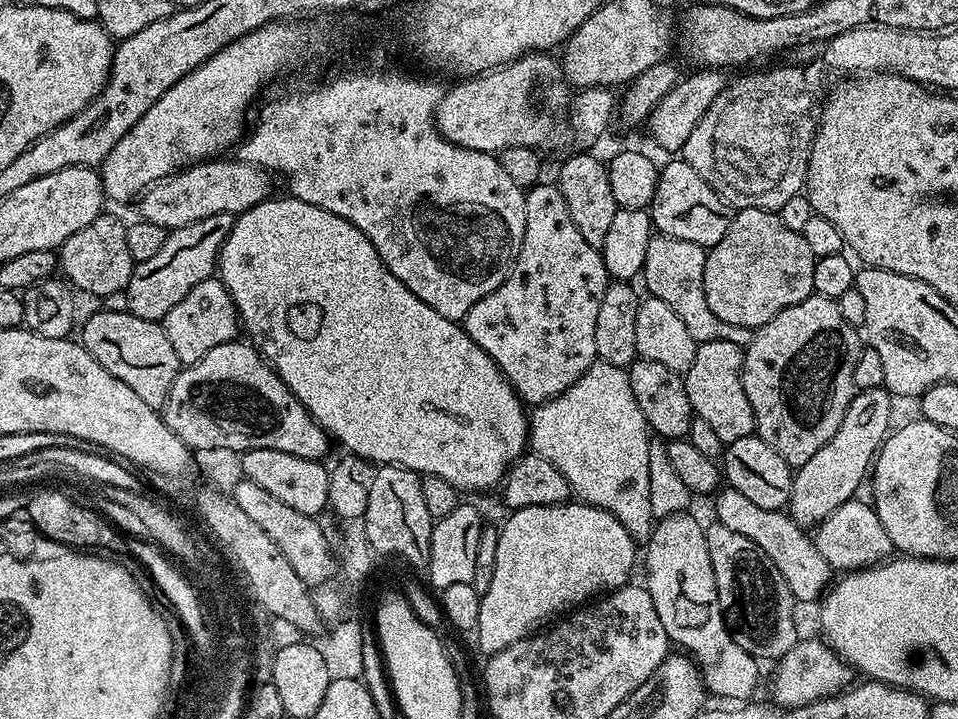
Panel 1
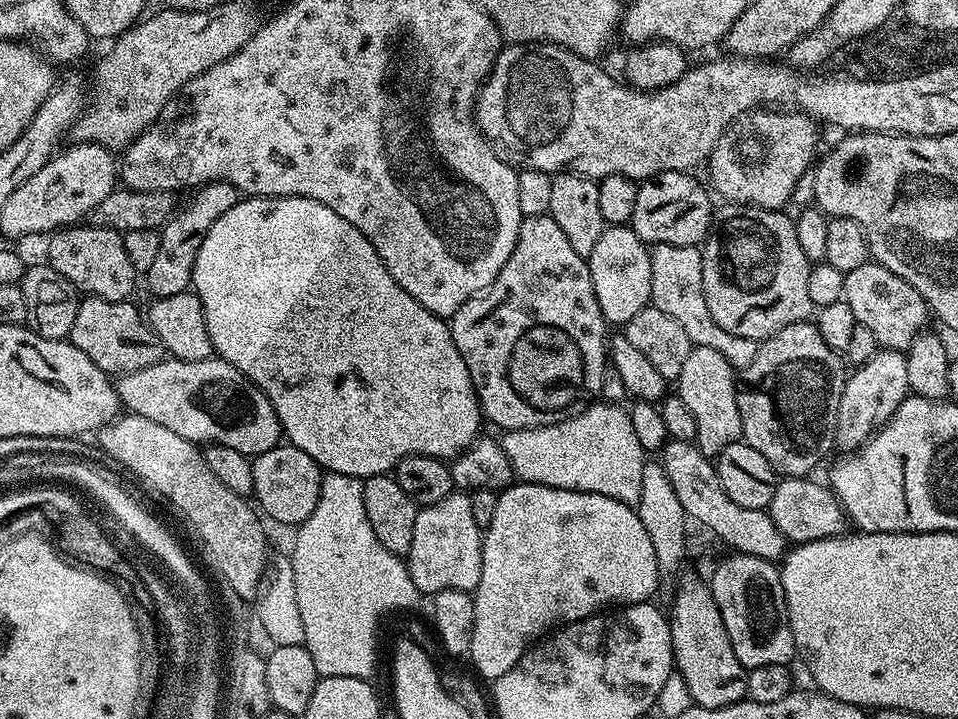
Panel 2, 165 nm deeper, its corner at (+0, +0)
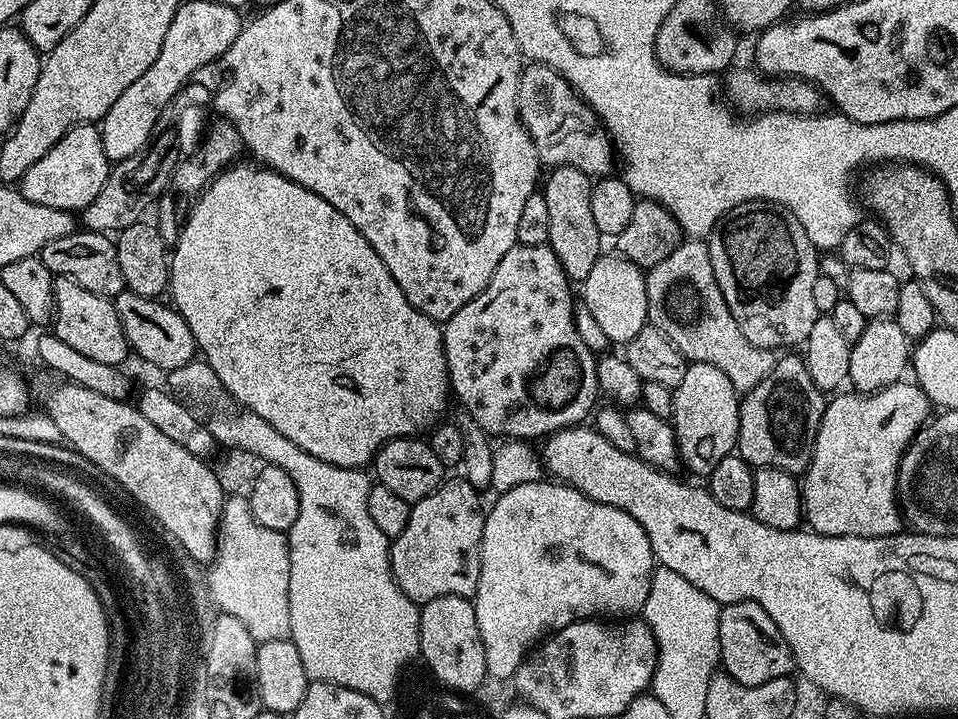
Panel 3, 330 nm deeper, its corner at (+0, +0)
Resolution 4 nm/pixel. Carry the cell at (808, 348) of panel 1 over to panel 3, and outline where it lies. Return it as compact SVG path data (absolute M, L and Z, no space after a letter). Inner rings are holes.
M784 354L776 365L740 401L740 425L736 448L747 464L757 468L777 468L783 472L803 474L808 471L816 445L818 426L822 422L825 393L814 386L810 370L799 355Z

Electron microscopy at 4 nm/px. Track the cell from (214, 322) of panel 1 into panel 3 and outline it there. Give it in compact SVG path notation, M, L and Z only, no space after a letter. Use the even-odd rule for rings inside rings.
M127 290L114 297L118 310L118 318L122 318L122 330L128 339L129 349L136 352L148 364L161 368L164 374L176 368L186 366L197 355L196 339L190 334L190 326L182 318L182 314L175 307L169 306L160 298L139 296Z

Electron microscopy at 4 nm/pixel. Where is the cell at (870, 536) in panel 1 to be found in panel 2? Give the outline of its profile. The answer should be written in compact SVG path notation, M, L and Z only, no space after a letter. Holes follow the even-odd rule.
M789 476L781 479L774 490L774 498L766 509L785 541L793 545L809 544L831 536L845 535L846 517L840 499L827 483L819 484L816 478Z

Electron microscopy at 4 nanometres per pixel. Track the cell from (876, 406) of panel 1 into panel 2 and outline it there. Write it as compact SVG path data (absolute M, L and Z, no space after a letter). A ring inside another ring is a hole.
M881 348L870 358L870 362L859 365L856 372L847 377L842 390L842 402L838 402L835 447L855 450L867 444L892 415L907 400L910 393L910 374L906 374L906 355L894 348Z

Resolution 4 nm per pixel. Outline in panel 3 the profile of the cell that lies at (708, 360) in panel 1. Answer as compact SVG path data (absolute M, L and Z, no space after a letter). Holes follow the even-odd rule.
M689 363L682 382L672 389L674 410L670 421L676 431L676 447L680 450L680 463L694 475L706 478L722 462L733 455L740 425L740 401L736 387L718 370L718 366Z

